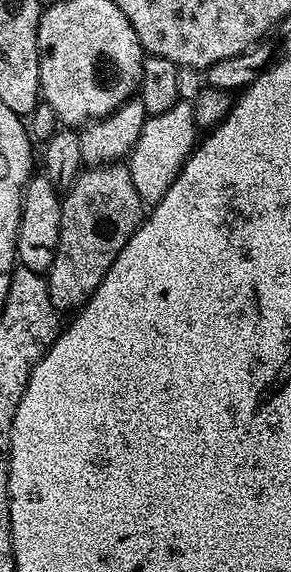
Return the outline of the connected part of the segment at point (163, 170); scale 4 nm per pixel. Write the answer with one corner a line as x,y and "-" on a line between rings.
178,99
176,106
172,106
172,110
164,110
164,114
147,116
144,130
140,130
140,138
136,138
136,146
128,157
132,186
136,186
136,194
140,194
143,205
158,204
160,198
168,194
172,182
194,151
199,136
200,129
194,117
194,105
189,99

